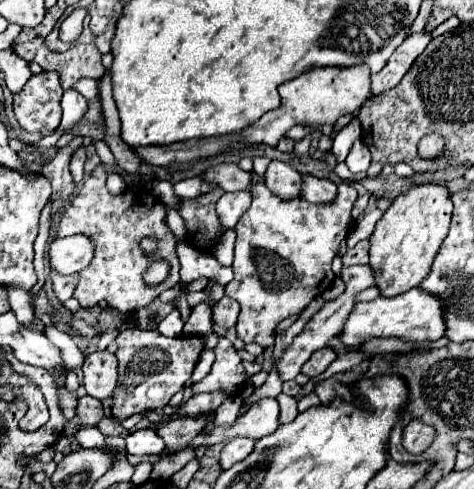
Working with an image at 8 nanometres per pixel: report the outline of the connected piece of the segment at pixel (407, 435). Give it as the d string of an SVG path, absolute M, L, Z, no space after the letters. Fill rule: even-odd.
M412 419L406 427L404 427L404 433L402 433L402 445L408 453L414 453L414 455L420 455L422 451L426 451L430 447L430 443L434 441L434 429L430 429L430 425L418 421L418 419Z

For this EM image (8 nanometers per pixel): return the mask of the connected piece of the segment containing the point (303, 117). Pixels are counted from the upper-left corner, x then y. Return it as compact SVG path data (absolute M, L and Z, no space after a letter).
M354 65L346 69L338 69L338 67L310 69L296 79L282 83L278 93L280 93L282 105L276 111L262 115L254 125L242 129L236 135L244 135L248 141L258 141L258 143L276 147L282 133L286 133L294 125L318 127L324 123L336 123L342 115L348 115L348 113L352 115L354 111L358 111L362 103L368 99L370 69L366 65Z

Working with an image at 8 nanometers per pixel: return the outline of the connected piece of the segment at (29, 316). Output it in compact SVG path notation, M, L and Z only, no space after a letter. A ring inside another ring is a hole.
M8 287L8 299L12 305L17 321L20 324L30 324L35 318L32 307L29 303L30 291L24 291L20 287Z

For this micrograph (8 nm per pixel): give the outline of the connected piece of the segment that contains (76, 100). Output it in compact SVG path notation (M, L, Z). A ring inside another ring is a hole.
M68 89L68 91L64 91L64 97L62 97L62 109L64 109L64 113L62 113L60 127L52 135L48 135L50 139L56 139L56 141L64 135L64 131L70 125L74 125L76 121L80 121L84 117L84 113L86 113L86 99L78 91Z

